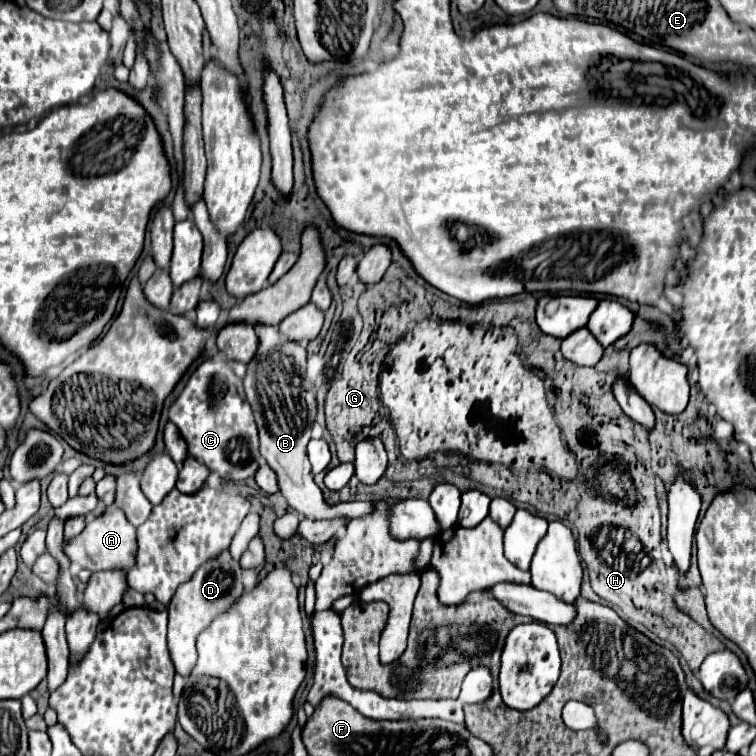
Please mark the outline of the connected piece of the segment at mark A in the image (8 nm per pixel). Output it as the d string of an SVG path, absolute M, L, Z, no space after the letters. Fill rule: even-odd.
M105 507L103 515L89 521L77 537L63 541L63 553L71 559L71 563L79 563L89 571L123 569L127 573L135 563L135 527L127 521L119 507Z

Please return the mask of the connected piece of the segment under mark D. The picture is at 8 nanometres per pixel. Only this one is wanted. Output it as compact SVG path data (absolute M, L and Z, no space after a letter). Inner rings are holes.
M223 551L219 559L211 559L195 571L195 575L177 587L177 593L173 595L169 603L169 651L175 665L175 671L183 677L191 675L191 669L197 661L197 649L195 639L197 635L223 611L231 607L231 603L243 595L243 583L241 583L241 565L231 557L229 551Z

